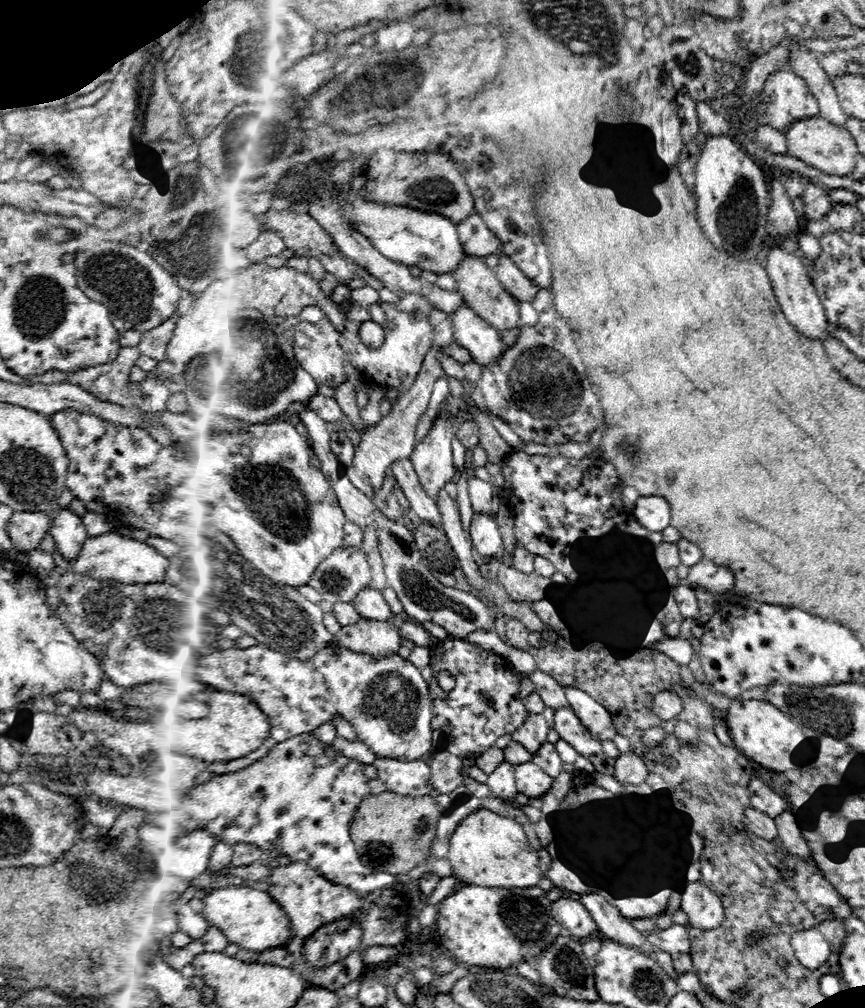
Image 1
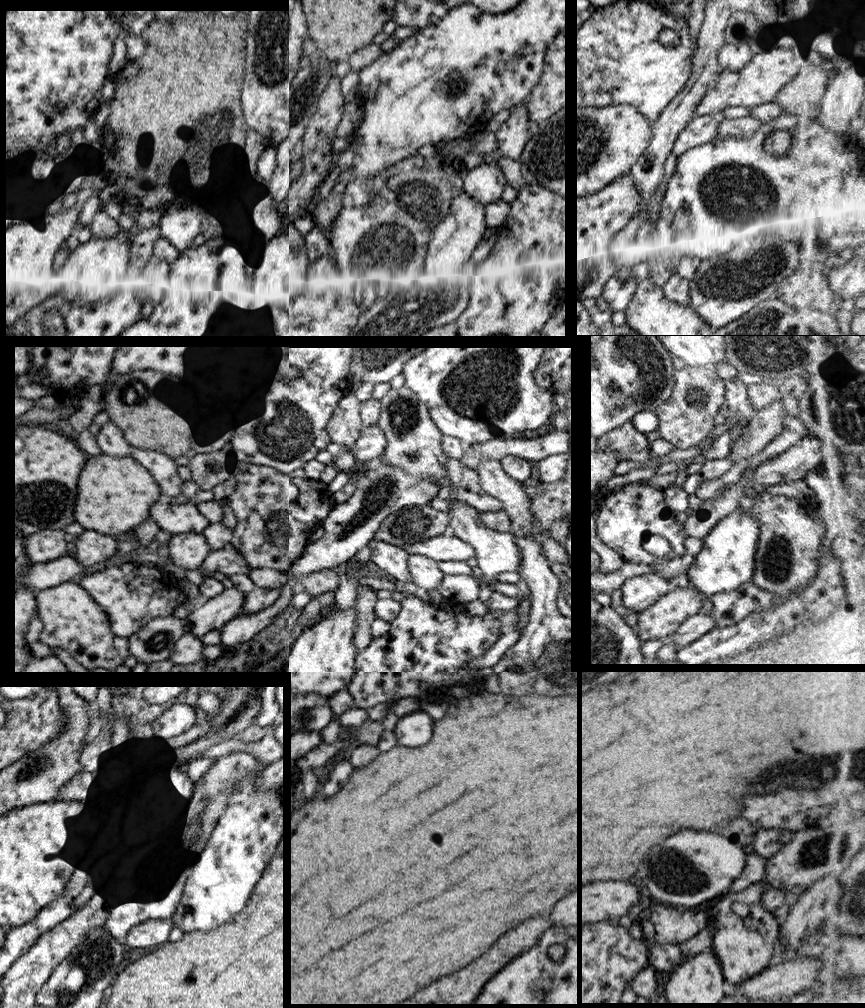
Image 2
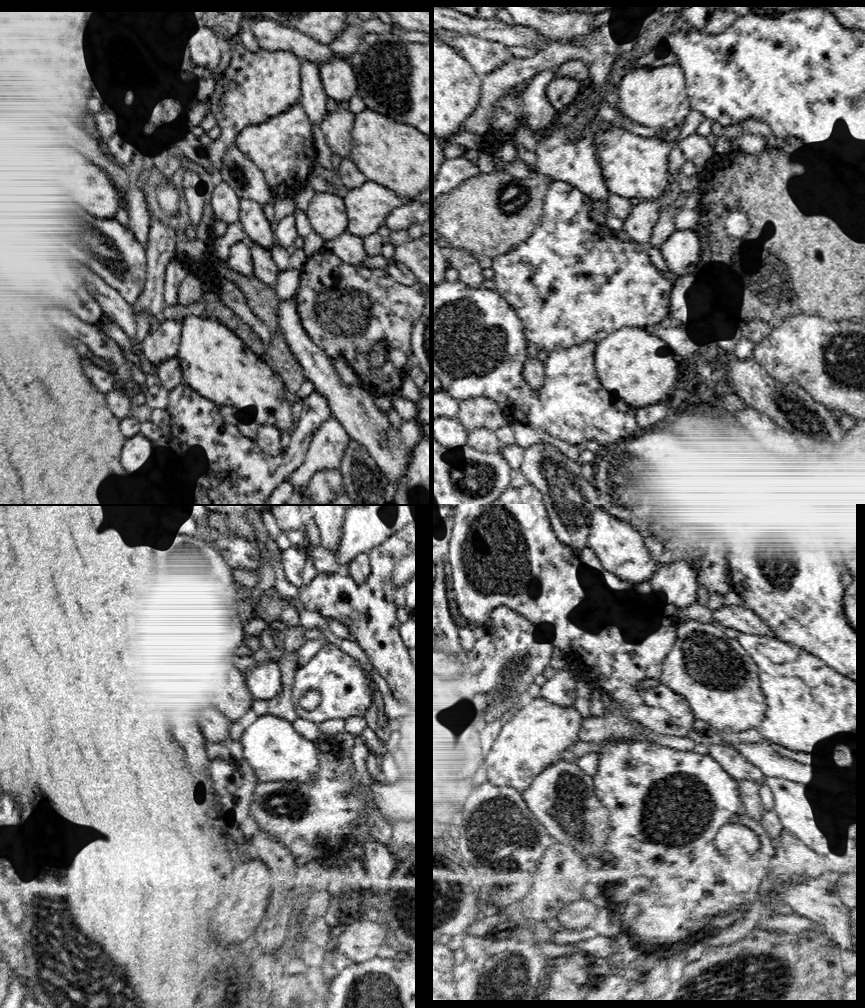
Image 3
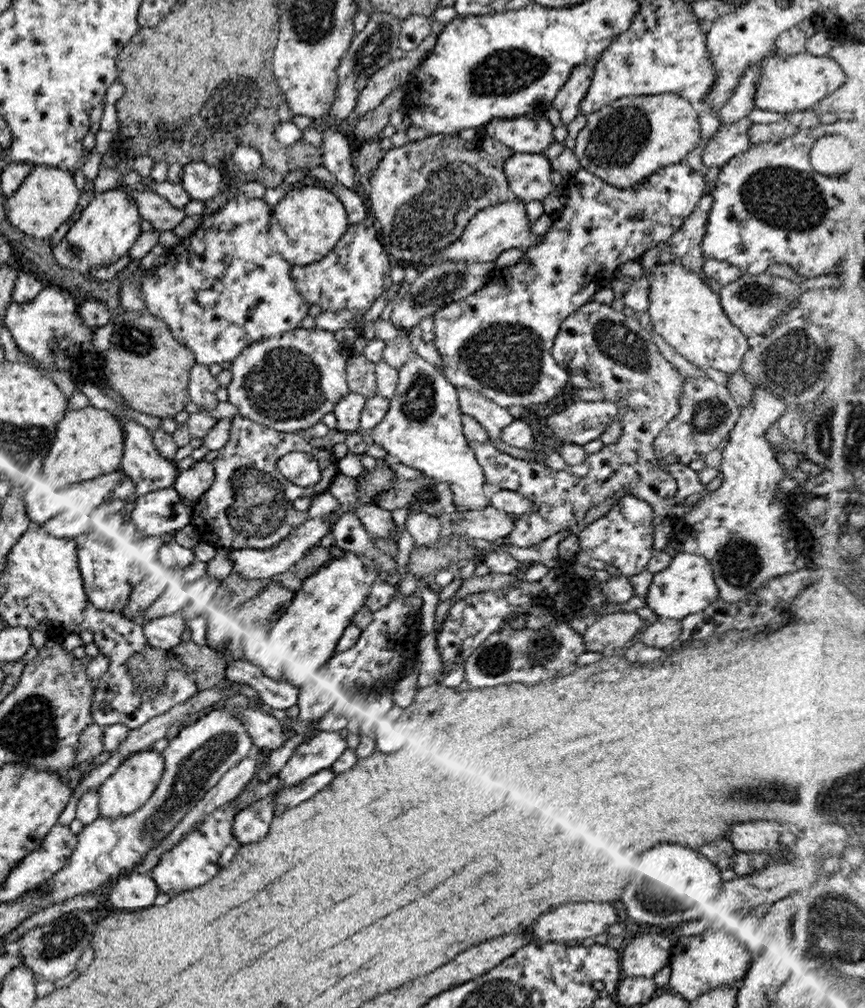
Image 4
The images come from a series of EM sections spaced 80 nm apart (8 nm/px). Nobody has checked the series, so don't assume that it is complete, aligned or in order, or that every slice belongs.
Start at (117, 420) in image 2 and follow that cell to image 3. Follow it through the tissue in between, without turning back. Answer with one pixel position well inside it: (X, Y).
(485, 217)

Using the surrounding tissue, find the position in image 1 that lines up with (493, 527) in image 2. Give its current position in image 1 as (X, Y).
(412, 470)

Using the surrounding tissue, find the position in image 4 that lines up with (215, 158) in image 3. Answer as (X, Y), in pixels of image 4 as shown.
(119, 635)

